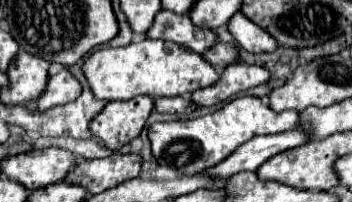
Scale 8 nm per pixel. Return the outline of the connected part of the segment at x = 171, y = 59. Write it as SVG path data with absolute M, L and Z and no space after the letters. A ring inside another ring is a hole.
M132 41L126 47L104 47L94 51L84 67L86 81L102 101L128 101L136 95L150 97L170 97L170 95L186 95L190 91L208 87L216 83L218 71L202 59L200 53L184 49L172 41Z

